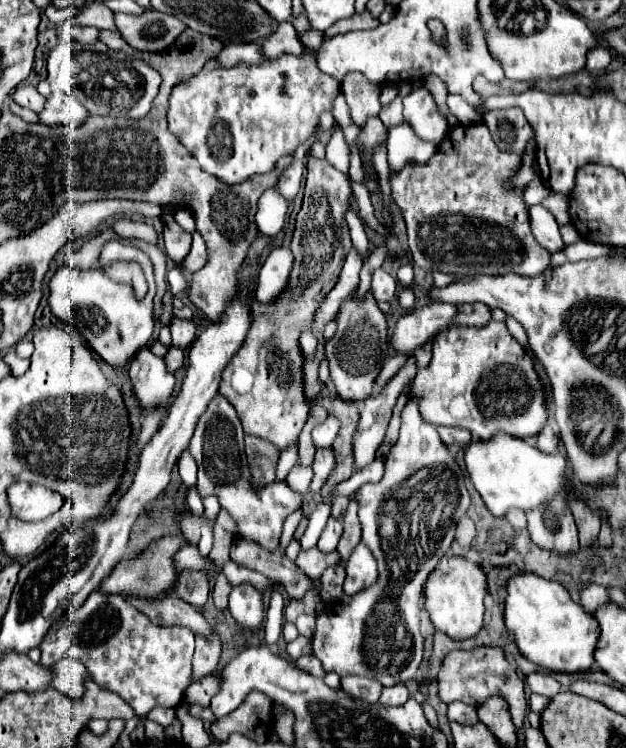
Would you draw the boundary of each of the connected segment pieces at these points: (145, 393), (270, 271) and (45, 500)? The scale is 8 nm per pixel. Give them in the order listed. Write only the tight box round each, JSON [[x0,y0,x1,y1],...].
[[129,347,175,407],[255,247,293,303],[7,483,61,521]]

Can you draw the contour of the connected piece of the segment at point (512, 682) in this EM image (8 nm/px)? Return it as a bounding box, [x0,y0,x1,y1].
[437,647,527,729]

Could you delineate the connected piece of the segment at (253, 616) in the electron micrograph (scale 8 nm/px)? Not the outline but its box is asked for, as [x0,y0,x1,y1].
[229,583,265,633]

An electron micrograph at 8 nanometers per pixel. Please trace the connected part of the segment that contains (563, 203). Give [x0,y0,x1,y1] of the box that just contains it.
[541,191,569,225]

